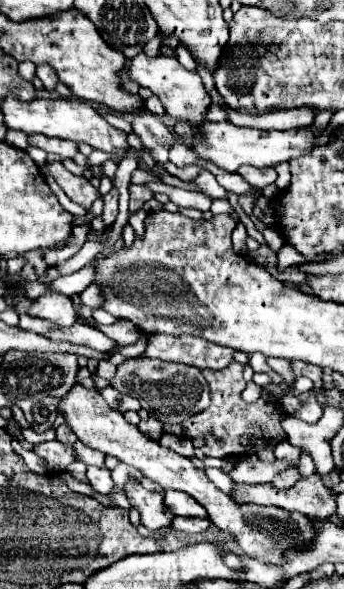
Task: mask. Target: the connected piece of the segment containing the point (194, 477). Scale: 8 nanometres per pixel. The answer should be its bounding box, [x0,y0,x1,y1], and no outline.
[58,385,312,563]

